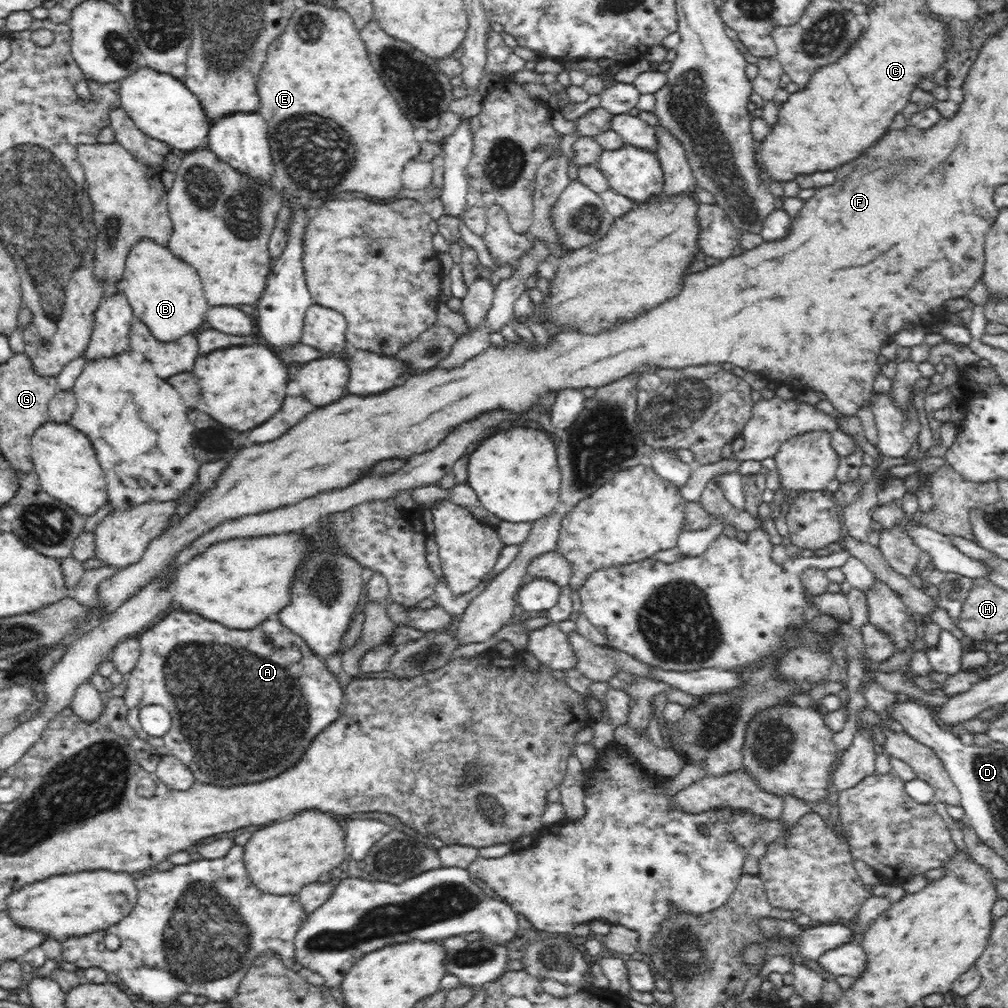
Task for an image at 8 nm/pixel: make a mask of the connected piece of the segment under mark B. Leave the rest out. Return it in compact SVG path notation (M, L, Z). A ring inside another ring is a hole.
M138 238L132 246L117 288L118 292L127 296L135 318L147 324L158 340L175 341L185 333L206 326L210 305L197 271L185 260L176 257L166 246L151 238Z

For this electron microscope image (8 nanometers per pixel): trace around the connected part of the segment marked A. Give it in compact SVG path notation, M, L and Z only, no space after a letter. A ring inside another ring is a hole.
M175 610L168 614L162 620L158 621L152 628L145 629L139 636L140 656L136 666L125 675L127 682L125 693L122 695L128 707L127 720L132 730L138 738L152 745L160 755L171 755L178 758L190 771L193 772L196 782L210 784L216 787L237 787L264 780L275 778L291 767L295 767L318 734L321 734L330 724L333 724L339 718L340 710L344 704L344 683L343 678L336 678L326 667L325 659L318 656L305 642L301 636L294 634L289 628L286 628L278 618L264 620L260 626L250 630L236 630L225 627L223 624L216 624L210 620L204 620L196 614L188 614L184 610ZM268 635L274 640L274 644L268 644L264 641ZM297 646L302 657L299 663L292 663L284 659L285 651L291 647ZM158 704L166 707L172 718L172 727L170 731L162 737L148 735L140 725L139 712L146 705Z

